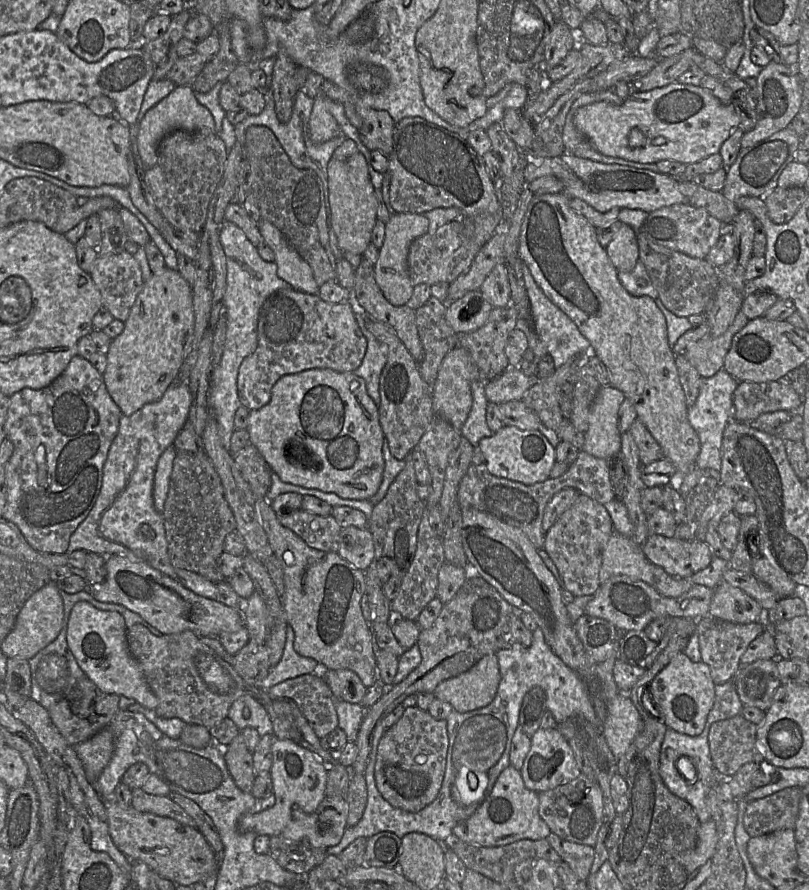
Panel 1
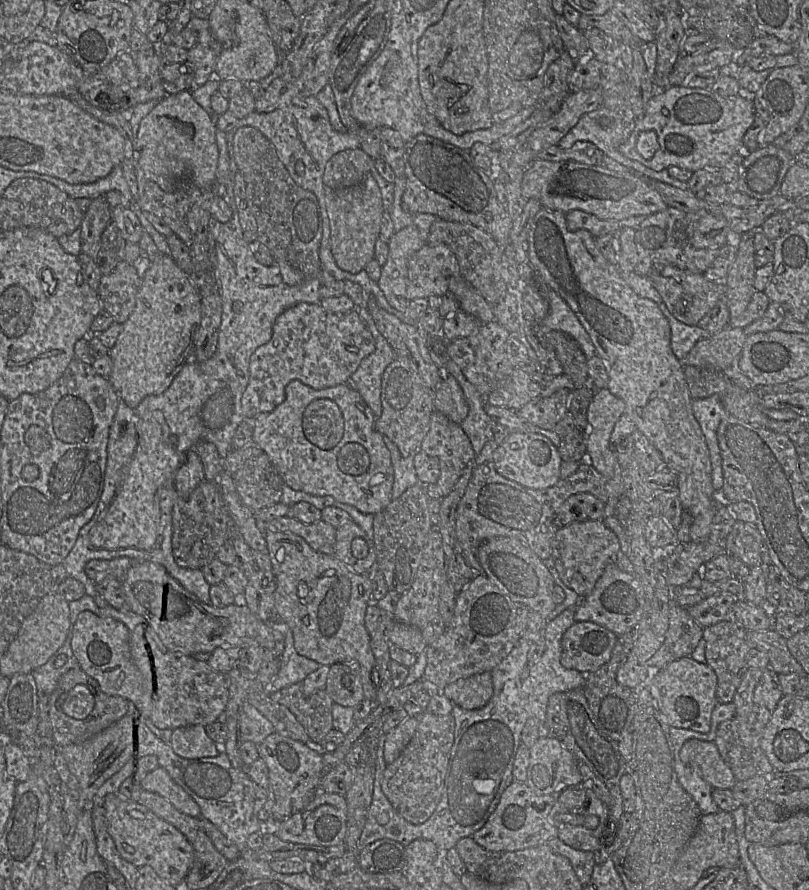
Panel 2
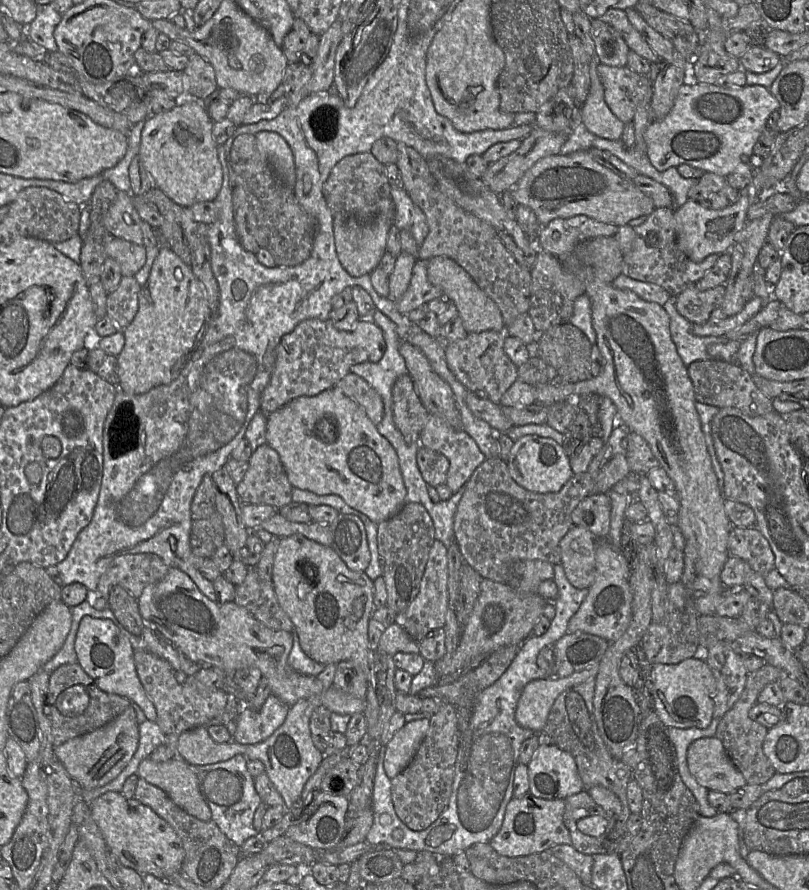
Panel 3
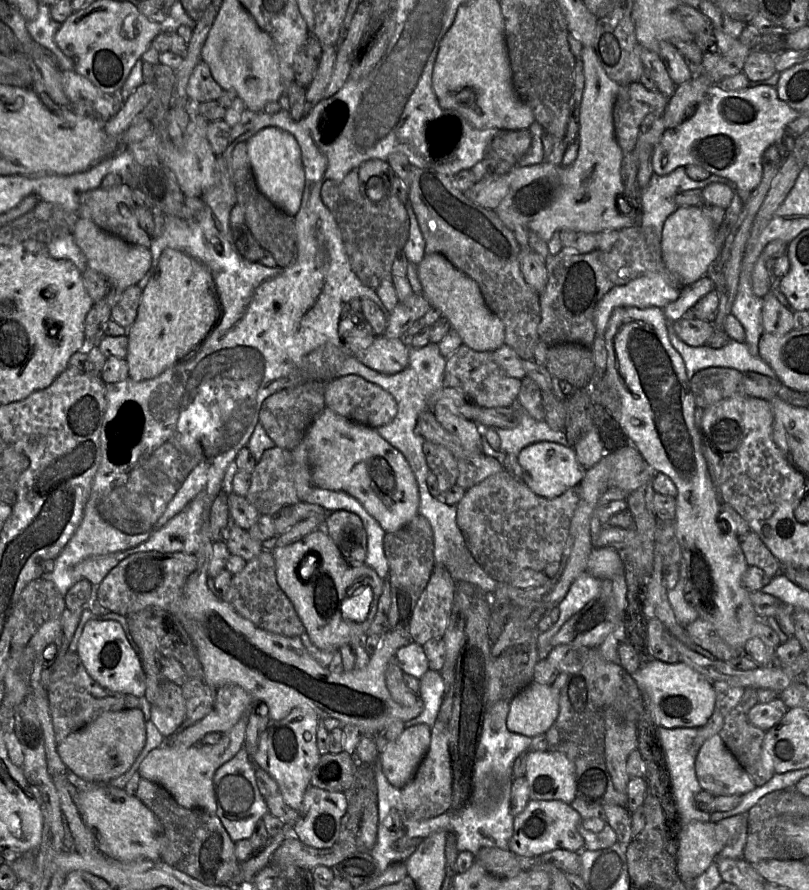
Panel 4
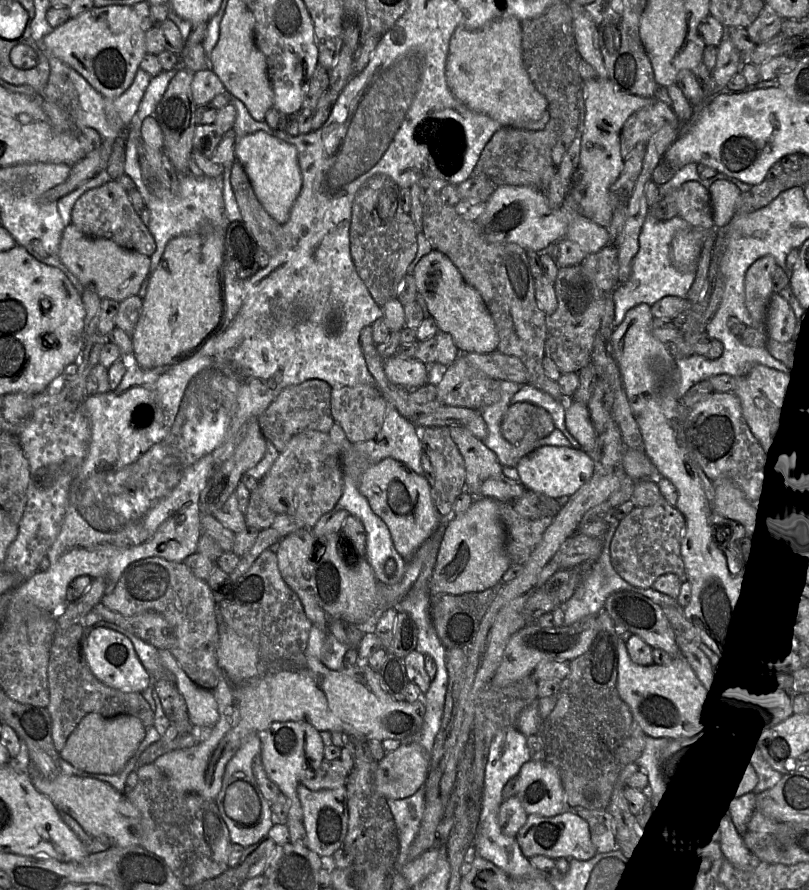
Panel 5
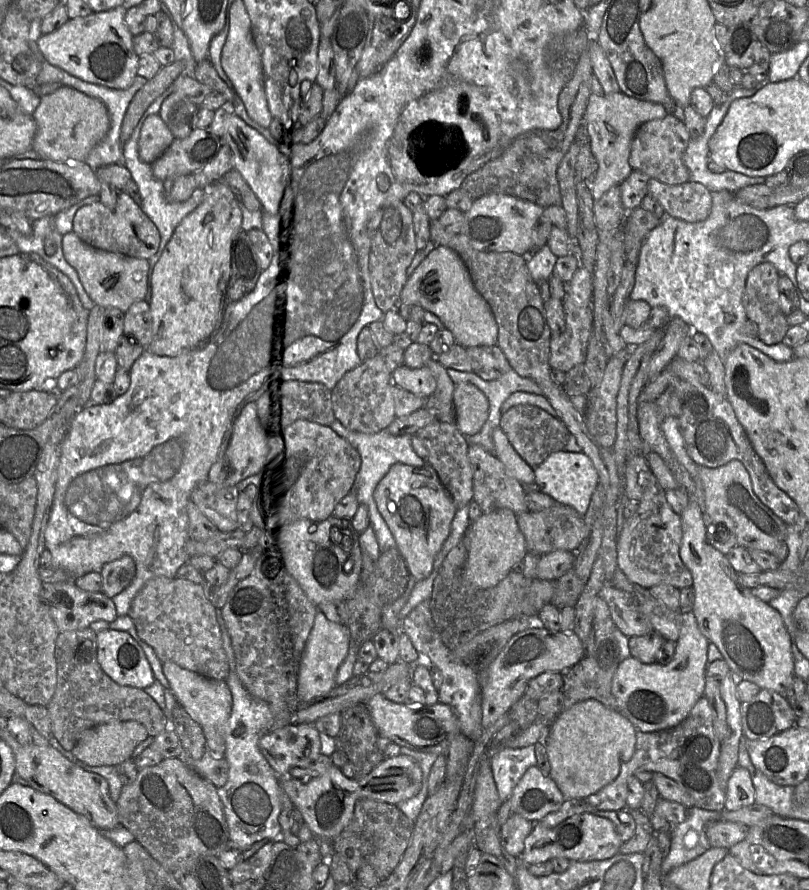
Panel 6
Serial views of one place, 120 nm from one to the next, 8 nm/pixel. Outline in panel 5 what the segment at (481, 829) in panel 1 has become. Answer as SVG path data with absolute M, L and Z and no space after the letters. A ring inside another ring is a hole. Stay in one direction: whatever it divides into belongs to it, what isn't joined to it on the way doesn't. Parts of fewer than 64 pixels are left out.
M572 809L552 817L528 815L516 838L522 853L529 859L546 856L555 860L559 858L590 860L598 853L591 840L589 823Z

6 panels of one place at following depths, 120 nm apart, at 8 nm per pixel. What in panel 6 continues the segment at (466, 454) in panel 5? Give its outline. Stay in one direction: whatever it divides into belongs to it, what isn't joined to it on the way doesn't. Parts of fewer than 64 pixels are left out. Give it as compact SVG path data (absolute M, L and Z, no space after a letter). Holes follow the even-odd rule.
M470 444L468 458L473 470L473 500L483 513L509 509L518 515L529 511L523 486L508 475L493 453L480 445Z

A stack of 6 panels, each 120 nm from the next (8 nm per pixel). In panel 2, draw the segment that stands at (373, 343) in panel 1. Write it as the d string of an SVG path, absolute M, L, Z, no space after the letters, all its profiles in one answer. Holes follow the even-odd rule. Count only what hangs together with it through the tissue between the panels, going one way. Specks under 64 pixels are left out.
M364 304L357 311L374 338L375 350L362 359L356 371L350 376L349 384L358 391L377 419L382 411L380 398L382 375L387 366L395 360L396 354L377 329Z

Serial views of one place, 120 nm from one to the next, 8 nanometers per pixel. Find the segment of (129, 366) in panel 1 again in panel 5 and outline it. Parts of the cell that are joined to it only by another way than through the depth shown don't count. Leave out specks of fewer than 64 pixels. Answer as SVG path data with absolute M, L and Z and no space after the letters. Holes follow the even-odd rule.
M214 229L202 234L187 234L171 239L165 247L157 268L152 273L139 320L132 332L131 363L144 369L173 364L189 357L197 344L210 337L222 325L223 319L223 265L226 230Z

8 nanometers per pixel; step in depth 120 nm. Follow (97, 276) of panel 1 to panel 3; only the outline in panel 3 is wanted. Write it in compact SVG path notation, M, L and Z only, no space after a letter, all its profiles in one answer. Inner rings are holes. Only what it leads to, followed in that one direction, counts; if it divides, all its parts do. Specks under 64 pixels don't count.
M122 276L117 289L107 296L107 315L119 329L126 328L134 319L138 307L141 285L134 276Z

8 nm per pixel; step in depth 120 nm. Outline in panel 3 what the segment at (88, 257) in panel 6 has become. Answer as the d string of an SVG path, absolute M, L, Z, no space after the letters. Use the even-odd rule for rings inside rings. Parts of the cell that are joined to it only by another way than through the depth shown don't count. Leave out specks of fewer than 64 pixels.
M106 234L103 237L103 246L106 256L115 259L121 267L122 276L134 276L146 262L146 247L118 238L112 234Z

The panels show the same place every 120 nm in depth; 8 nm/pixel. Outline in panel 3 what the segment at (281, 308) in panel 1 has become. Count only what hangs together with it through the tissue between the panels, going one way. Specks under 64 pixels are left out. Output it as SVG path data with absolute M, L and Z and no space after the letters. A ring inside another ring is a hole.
M360 318L350 331L334 327L331 320L308 319L284 335L276 349L270 381L260 396L260 412L272 413L301 396L316 396L331 389L350 373L353 365L381 360L386 343L382 330L371 320Z

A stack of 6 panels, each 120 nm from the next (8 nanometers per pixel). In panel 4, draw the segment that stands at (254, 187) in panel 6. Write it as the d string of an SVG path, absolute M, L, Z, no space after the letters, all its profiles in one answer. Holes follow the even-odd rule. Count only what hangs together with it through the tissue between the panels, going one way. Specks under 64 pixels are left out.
M266 127L250 137L246 144L256 184L261 193L276 207L295 217L301 205L305 183L301 151L296 139L280 128Z

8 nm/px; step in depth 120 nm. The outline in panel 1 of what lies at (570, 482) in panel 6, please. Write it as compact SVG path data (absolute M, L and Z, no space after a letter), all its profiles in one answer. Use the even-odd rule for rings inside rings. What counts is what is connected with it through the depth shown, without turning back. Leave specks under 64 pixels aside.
M504 425L492 436L481 439L478 447L492 475L526 485L543 482L550 478L550 471L556 463L555 447L536 429L527 430Z

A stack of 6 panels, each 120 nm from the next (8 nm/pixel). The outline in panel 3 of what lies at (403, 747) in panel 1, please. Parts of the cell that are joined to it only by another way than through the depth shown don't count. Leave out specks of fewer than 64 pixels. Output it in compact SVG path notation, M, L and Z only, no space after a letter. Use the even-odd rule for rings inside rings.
M443 703L430 718L430 725L408 766L391 779L391 799L399 819L411 830L428 828L447 808L452 792L455 765L460 745L455 707Z

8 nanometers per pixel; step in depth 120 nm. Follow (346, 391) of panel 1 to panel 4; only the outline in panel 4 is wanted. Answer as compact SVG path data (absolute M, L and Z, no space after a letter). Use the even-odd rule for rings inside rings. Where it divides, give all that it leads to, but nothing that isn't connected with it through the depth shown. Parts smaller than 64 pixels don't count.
M326 407L307 428L300 443L305 444L313 486L343 491L356 498L377 520L385 533L399 530L419 514L418 485L409 464L397 449L377 433L376 429L354 423Z

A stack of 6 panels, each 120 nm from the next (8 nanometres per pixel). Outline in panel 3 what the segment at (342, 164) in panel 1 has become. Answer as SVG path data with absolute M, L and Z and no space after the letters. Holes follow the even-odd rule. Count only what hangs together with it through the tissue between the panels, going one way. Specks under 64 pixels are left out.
M335 215L333 218L334 242L337 257L345 271L353 277L370 274L386 252L386 242L392 222L386 217L377 216L368 222L353 217Z

